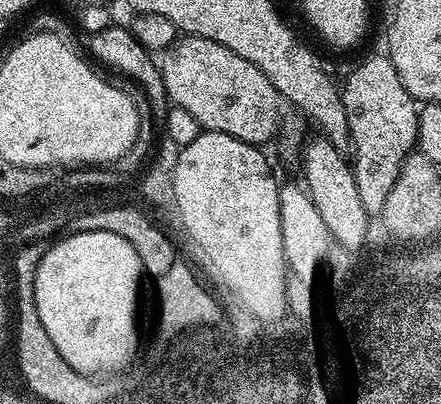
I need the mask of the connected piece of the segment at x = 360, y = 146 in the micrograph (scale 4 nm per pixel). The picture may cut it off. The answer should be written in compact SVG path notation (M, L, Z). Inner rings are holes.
M384 53L361 62L349 74L345 86L341 90L341 99L347 112L349 140L351 143L351 165L353 175L357 177L359 200L363 200L363 208L370 212L379 212L387 200L387 192L395 184L406 156L414 153L417 144L417 111L418 103L403 88L403 80L399 80L399 72L395 72L395 64Z

